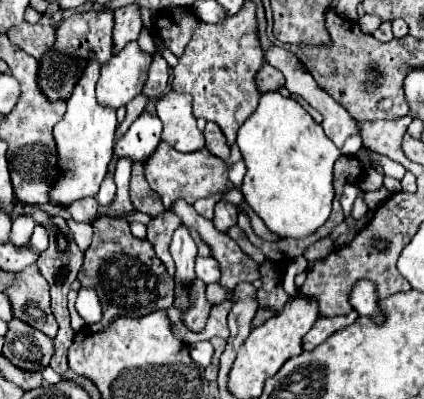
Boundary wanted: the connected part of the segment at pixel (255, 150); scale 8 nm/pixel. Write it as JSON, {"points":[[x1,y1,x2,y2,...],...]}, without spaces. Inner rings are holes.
{"points":[[266,92,260,96,258,108,240,126,236,138,242,158,246,162,246,176,242,180,242,194,248,206,264,220,268,230,282,238,306,238,314,234,330,216,334,200,334,164,340,150,326,138,322,126,292,98,280,92]]}

